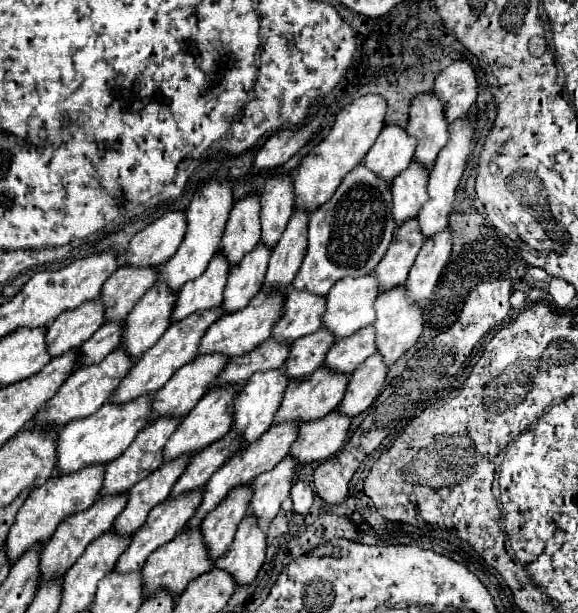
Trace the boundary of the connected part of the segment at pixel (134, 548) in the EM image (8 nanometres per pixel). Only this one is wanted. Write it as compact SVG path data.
M201 488L195 490L195 492L191 492L191 494L177 496L175 500L165 500L165 502L157 504L149 512L145 524L131 536L131 542L129 542L127 550L119 556L117 564L113 566L113 572L117 572L117 574L123 574L123 572L139 572L151 552L155 552L159 546L167 544L169 540L173 540L181 532L181 528L185 528L185 520L189 520L189 516L193 516L193 508L197 506L197 496L201 496Z

